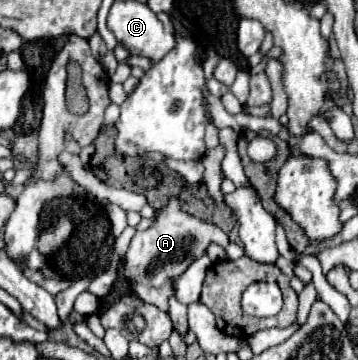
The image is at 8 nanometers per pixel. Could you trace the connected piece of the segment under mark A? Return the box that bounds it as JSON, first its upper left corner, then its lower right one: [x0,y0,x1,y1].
[124,197,230,313]

